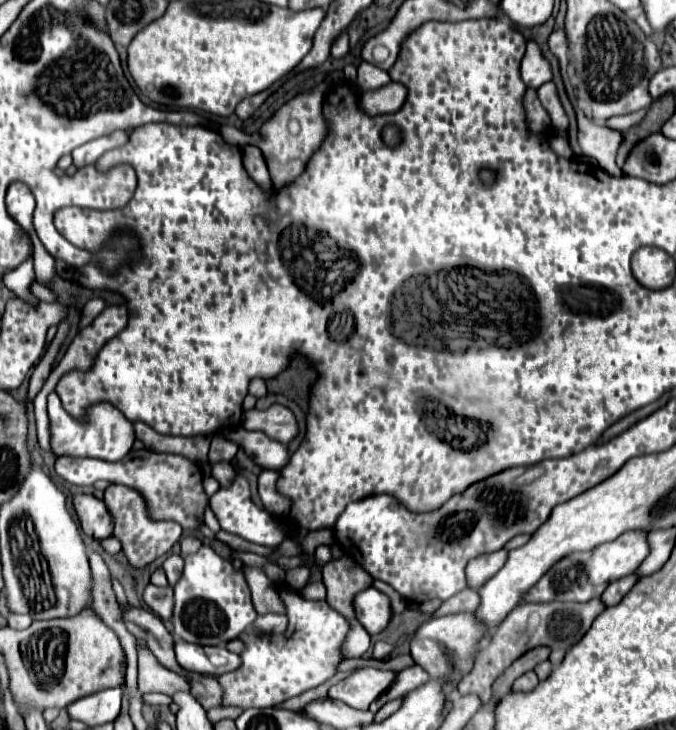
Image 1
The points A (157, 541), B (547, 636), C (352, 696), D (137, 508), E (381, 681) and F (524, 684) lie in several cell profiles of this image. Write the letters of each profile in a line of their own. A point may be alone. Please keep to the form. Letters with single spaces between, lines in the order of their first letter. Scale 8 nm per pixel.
A D
B
C E
F

